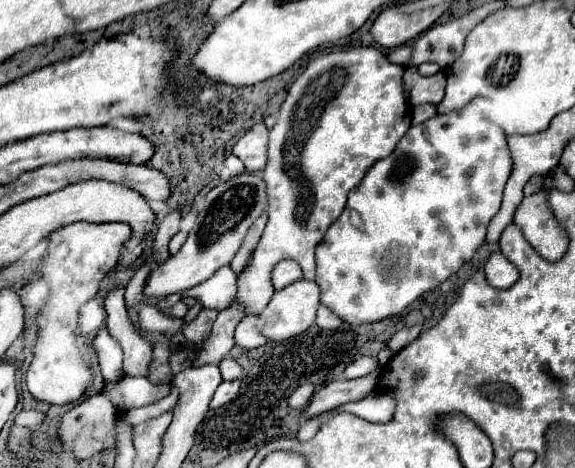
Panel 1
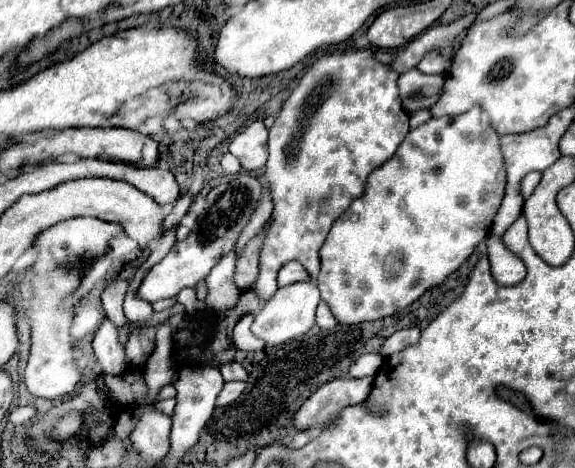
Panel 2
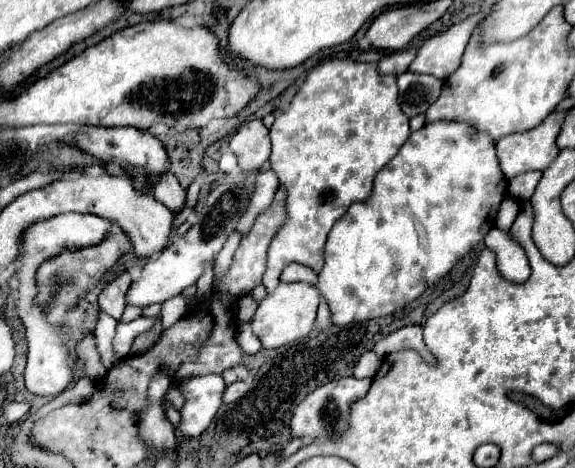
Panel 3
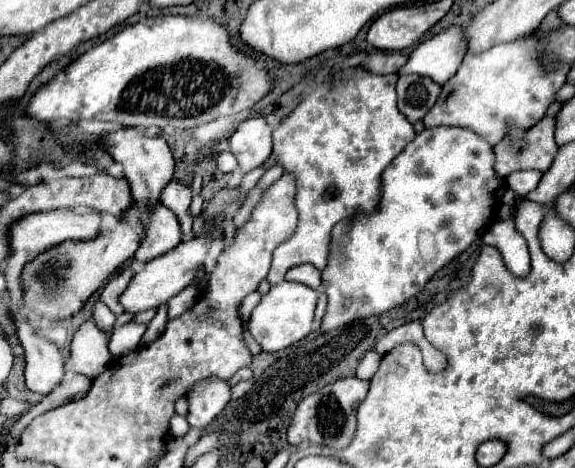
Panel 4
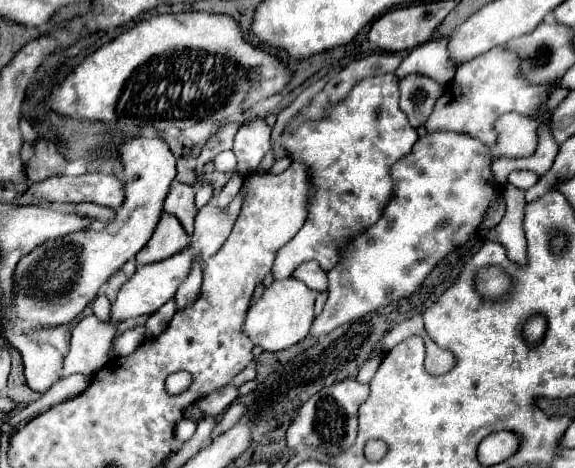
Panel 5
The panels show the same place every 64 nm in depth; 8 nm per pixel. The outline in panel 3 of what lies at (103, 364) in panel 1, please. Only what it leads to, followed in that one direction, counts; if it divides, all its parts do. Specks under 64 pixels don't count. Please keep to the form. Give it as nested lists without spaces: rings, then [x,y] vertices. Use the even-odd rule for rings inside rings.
[[[100,310],[98,314],[98,322],[94,328],[96,334],[96,342],[98,342],[98,350],[102,354],[102,362],[106,368],[112,368],[114,364],[118,364],[118,356],[114,356],[112,352],[112,338],[114,338],[114,330],[116,330],[116,320],[112,316],[108,316],[106,312]]]

